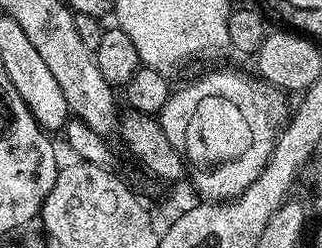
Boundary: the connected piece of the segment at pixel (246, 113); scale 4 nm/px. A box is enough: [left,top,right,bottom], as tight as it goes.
[160,71,288,200]

